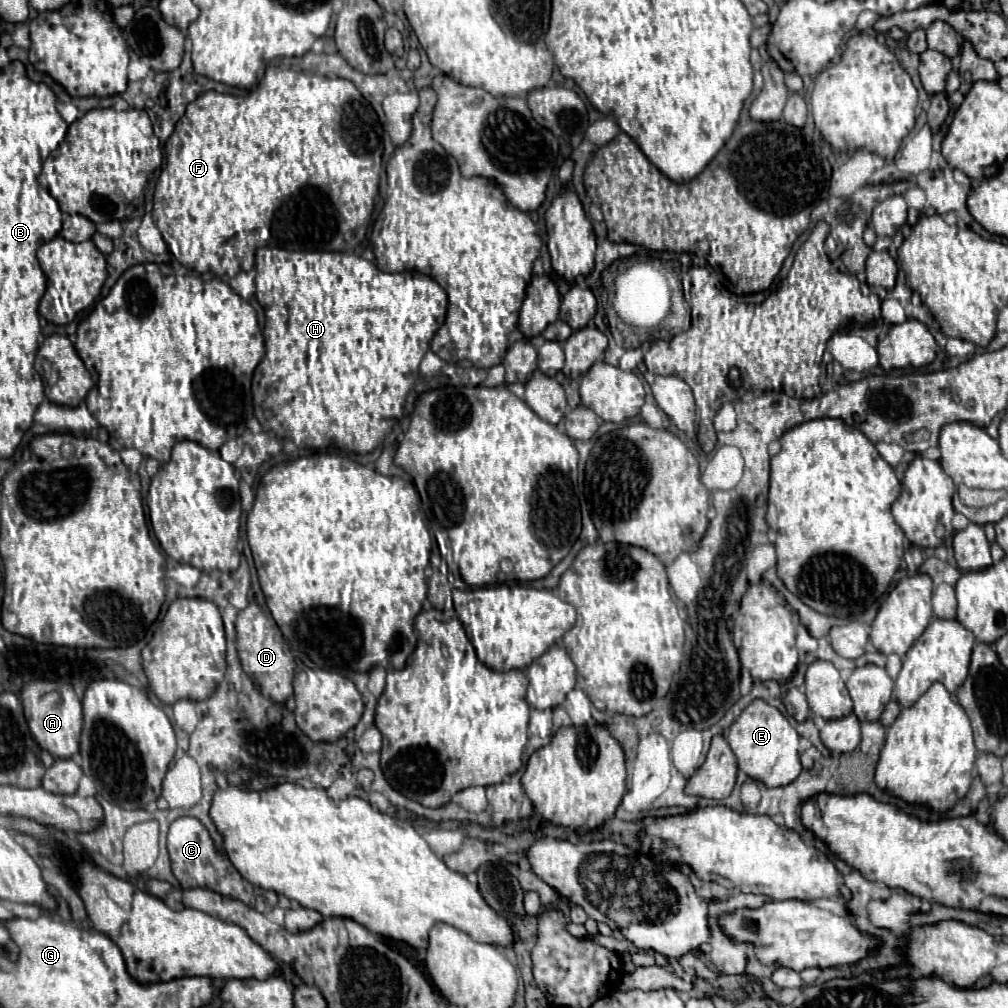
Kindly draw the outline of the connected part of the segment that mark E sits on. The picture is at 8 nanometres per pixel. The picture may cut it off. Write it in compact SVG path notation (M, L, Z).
M754 699L742 711L742 715L730 727L726 739L738 759L738 767L748 777L762 781L766 787L780 787L792 783L802 773L802 763L798 753L798 743L800 743L798 731L788 723L788 719L776 707L768 705L762 699Z

